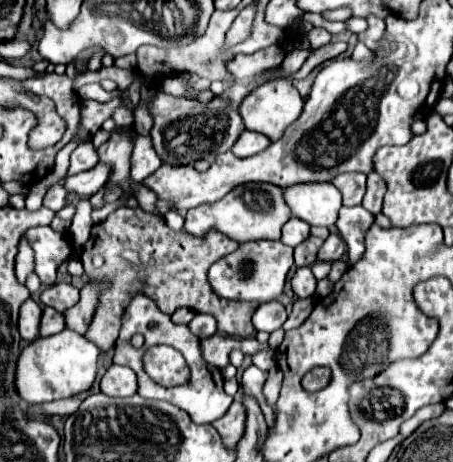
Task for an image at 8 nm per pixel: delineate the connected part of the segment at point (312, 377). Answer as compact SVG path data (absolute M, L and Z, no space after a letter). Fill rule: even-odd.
M312 369L302 379L302 387L306 391L320 391L328 383L330 383L330 369Z

